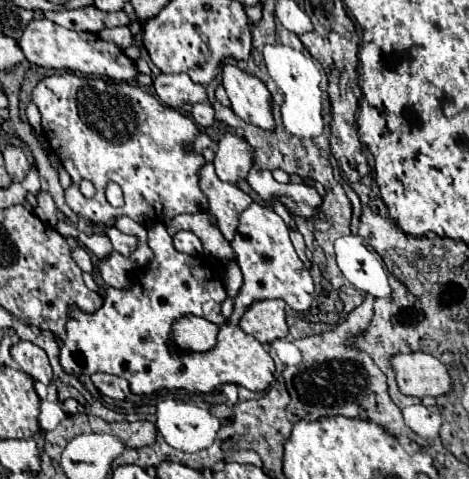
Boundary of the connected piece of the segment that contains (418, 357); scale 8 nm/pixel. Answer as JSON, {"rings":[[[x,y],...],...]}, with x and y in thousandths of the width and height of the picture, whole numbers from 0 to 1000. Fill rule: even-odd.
{"rings":[[[844,739],[832,756],[844,772],[844,797],[857,823],[887,831],[934,831],[959,818],[959,781],[921,739]]]}

